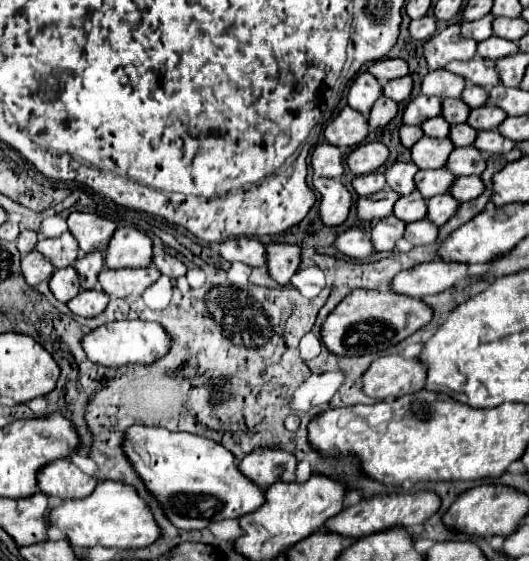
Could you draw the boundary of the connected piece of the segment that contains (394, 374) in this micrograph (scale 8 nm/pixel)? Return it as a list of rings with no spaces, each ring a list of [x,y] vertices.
[[[399,355],[379,357],[369,365],[361,377],[361,389],[373,399],[403,397],[425,387],[425,367],[417,359],[403,359]]]

